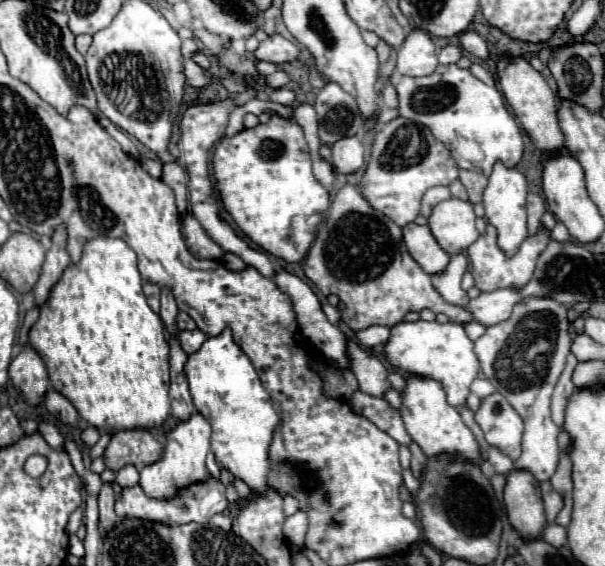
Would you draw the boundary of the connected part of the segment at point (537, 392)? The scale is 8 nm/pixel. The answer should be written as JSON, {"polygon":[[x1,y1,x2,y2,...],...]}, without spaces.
{"polygon":[[533,296,527,302,513,306,509,320,489,326,473,348,485,378,491,380,495,390,503,394,523,418,523,454,515,462,515,468,531,472,539,482,549,480,559,464,559,428,551,420,551,394,571,348,569,326,567,308,561,302]]}

